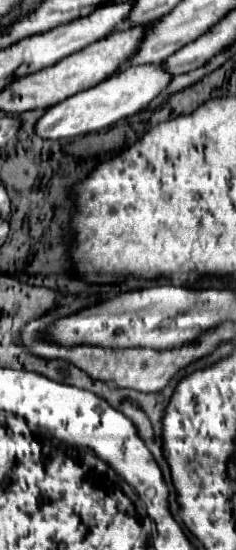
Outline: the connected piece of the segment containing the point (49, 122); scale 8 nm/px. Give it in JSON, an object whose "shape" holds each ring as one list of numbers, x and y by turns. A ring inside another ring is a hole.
{"shape":[[141,64,141,66,127,66,121,72,105,78,97,86,77,92,75,96,69,96,53,106,47,108,45,116,37,122,35,130,41,138,59,140,59,138,71,138,79,134,99,132,105,130,119,120,127,116,135,116,137,112,145,110,151,100,155,100,173,80,173,74,165,70,163,64]]}

